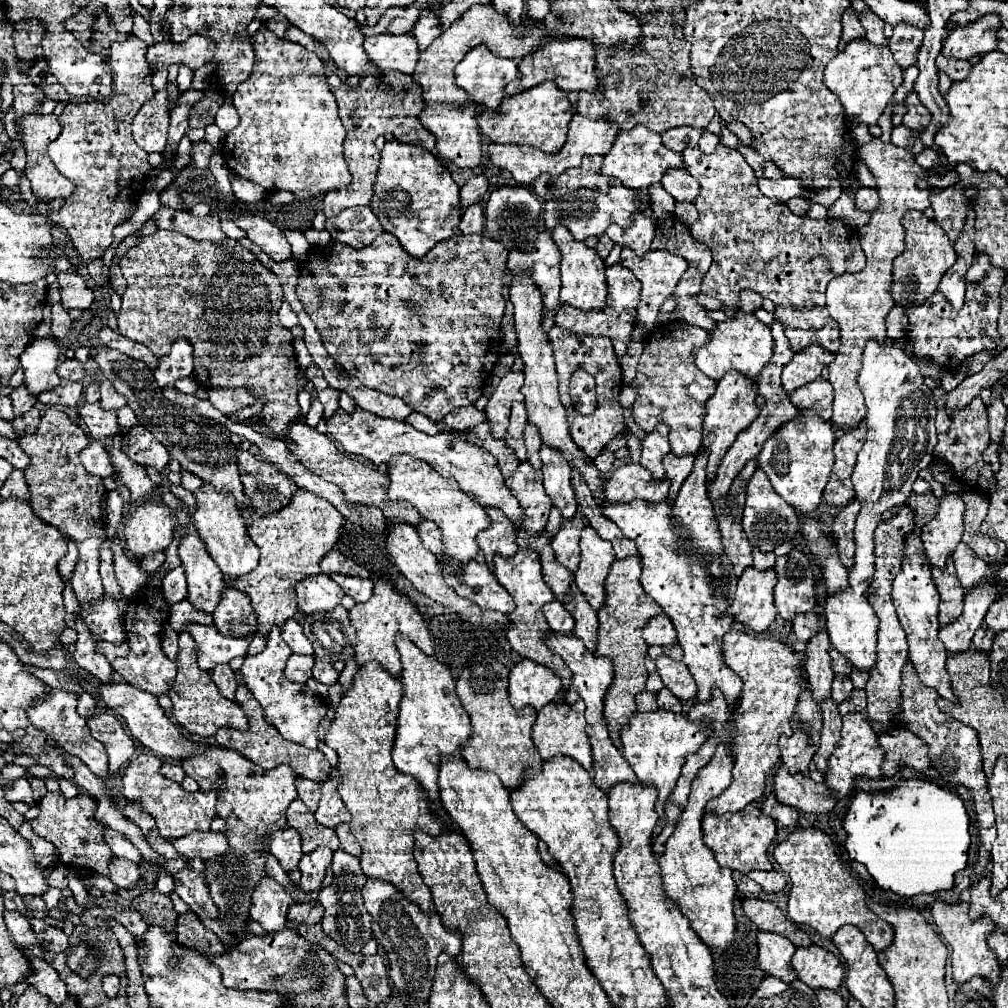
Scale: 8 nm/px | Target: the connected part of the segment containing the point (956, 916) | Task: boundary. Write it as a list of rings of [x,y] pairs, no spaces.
[[[934,901],[932,905],[932,919],[938,935],[942,937],[944,945],[950,949],[950,961],[952,961],[952,977],[958,985],[968,983],[972,977],[984,977],[990,983],[996,983],[1000,979],[1000,965],[996,955],[988,949],[988,935],[994,931],[994,923],[990,917],[982,917],[978,921],[972,921],[968,917],[968,903],[944,903],[944,901]]]

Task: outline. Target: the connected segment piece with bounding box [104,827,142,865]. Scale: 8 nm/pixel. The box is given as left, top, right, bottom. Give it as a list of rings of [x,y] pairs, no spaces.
[[[106,827],[104,839],[106,839],[106,843],[110,845],[110,849],[114,851],[116,857],[122,857],[122,859],[128,859],[128,861],[134,861],[136,865],[140,865],[140,861],[142,861],[140,851],[138,851],[138,849],[124,837],[124,835],[120,835],[118,831]]]

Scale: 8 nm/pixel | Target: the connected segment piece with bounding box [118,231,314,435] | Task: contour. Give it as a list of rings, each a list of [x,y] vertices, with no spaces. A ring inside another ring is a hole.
[[[156,231],[154,235],[140,237],[140,241],[132,249],[128,249],[128,253],[120,259],[120,269],[122,269],[122,275],[128,281],[128,287],[126,287],[126,291],[122,295],[122,307],[118,311],[118,329],[120,329],[122,335],[126,335],[126,337],[130,337],[130,339],[134,339],[138,343],[144,343],[158,359],[164,357],[170,351],[171,345],[176,339],[188,339],[192,343],[192,347],[194,347],[194,379],[198,381],[200,387],[204,387],[204,389],[212,389],[212,387],[218,387],[218,389],[238,389],[238,387],[242,387],[242,389],[250,391],[256,401],[264,403],[260,415],[250,419],[250,421],[256,425],[256,429],[264,431],[266,435],[282,435],[294,423],[294,419],[298,417],[298,411],[300,411],[298,399],[296,399],[298,391],[300,389],[314,391],[314,385],[312,385],[312,381],[308,381],[308,379],[304,379],[300,375],[300,365],[296,361],[294,347],[292,347],[292,333],[290,333],[290,329],[282,327],[282,323],[278,319],[278,309],[280,309],[282,299],[284,299],[282,297],[280,281],[248,249],[244,249],[238,241],[232,241],[232,239],[228,239],[222,245],[214,245],[210,241],[192,241],[186,235],[174,233],[174,231]]]

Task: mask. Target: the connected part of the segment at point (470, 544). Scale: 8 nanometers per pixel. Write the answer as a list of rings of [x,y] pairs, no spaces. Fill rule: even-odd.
[[[394,457],[394,461],[388,463],[388,477],[390,477],[390,487],[388,487],[388,497],[390,499],[400,499],[408,501],[416,511],[434,521],[442,533],[440,541],[444,545],[444,555],[450,559],[458,561],[460,565],[470,563],[472,557],[480,551],[476,543],[476,535],[484,529],[490,527],[490,517],[486,511],[472,501],[472,497],[466,497],[454,479],[442,479],[442,475],[434,473],[426,461],[418,461],[412,457]]]

